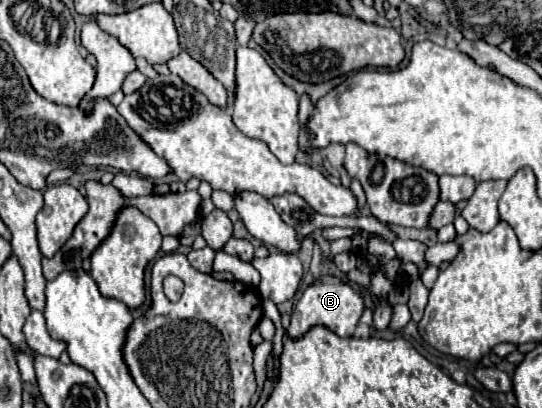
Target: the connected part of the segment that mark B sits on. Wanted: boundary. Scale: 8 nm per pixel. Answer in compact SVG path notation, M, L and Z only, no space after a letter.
M319 276L313 280L313 284L303 292L303 296L299 298L297 306L291 312L291 324L287 328L287 334L293 338L303 336L311 326L323 324L329 330L333 330L337 336L345 338L345 336L353 336L355 326L363 314L363 296L359 290L355 290L347 280L341 280L337 276Z

